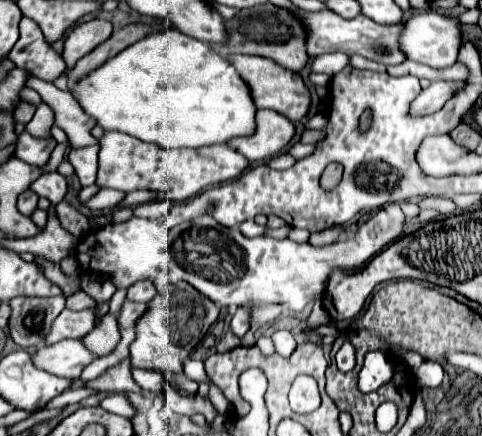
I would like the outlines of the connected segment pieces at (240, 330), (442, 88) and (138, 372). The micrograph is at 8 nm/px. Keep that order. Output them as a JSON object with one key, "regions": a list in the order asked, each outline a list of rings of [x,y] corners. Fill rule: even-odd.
{"regions":[[[[237,309],[237,313],[231,319],[231,331],[241,339],[249,329],[249,311],[247,309]]],[[[431,81],[431,85],[423,89],[411,103],[409,115],[419,117],[439,111],[459,87],[463,87],[463,81]]],[[[131,367],[131,375],[133,375],[135,383],[137,383],[141,389],[165,393],[165,391],[163,391],[163,375],[161,375],[159,371],[143,371],[143,369]]]]}

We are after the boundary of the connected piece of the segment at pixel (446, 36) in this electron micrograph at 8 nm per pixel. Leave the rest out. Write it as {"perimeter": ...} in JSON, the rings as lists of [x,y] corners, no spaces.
{"perimeter":[[[419,13],[403,23],[403,31],[399,33],[399,47],[407,59],[425,63],[435,69],[451,67],[457,61],[457,53],[461,45],[459,27],[461,25],[455,23],[455,19],[451,17],[447,19],[445,15],[439,15],[439,13]]]}

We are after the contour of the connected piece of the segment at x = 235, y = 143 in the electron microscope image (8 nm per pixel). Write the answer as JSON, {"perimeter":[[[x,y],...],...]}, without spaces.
{"perimeter":[[[271,109],[257,111],[255,135],[247,135],[243,139],[231,139],[229,147],[235,147],[241,155],[245,155],[251,163],[259,163],[279,155],[295,135],[293,123]]]}

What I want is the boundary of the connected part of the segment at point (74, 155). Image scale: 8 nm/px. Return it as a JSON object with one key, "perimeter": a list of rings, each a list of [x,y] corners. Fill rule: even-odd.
{"perimeter":[[[97,145],[83,147],[83,149],[73,149],[73,147],[69,149],[69,161],[73,163],[75,173],[77,173],[83,187],[93,185],[97,179],[97,167],[99,167],[97,153],[99,153]]]}

